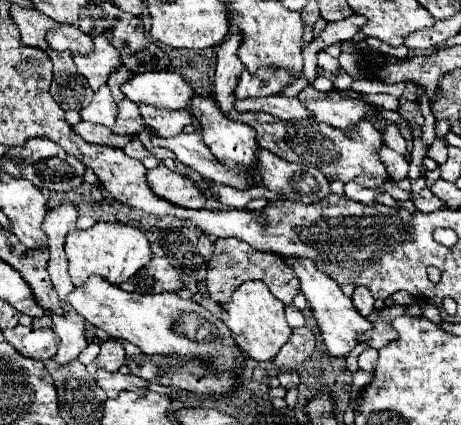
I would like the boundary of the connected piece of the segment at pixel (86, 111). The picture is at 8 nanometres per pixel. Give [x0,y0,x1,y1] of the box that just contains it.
[80,86,118,128]

